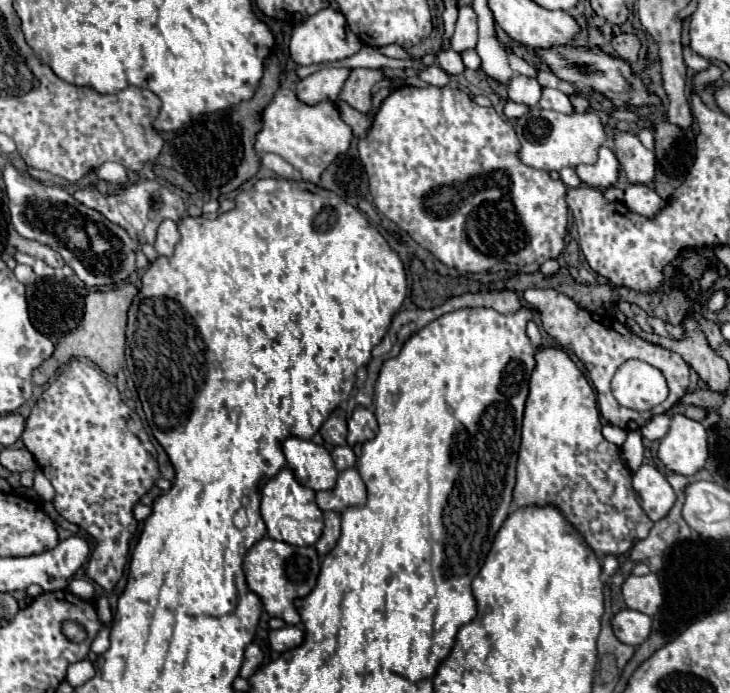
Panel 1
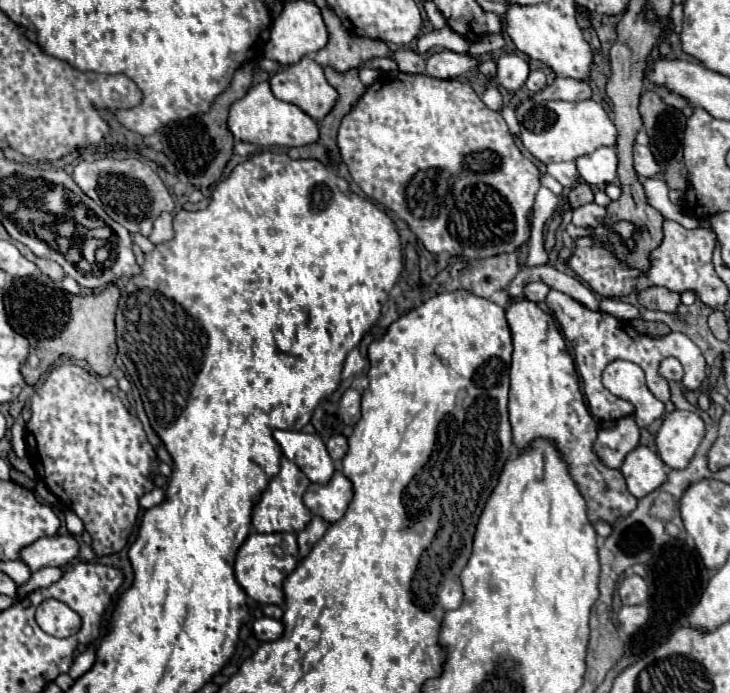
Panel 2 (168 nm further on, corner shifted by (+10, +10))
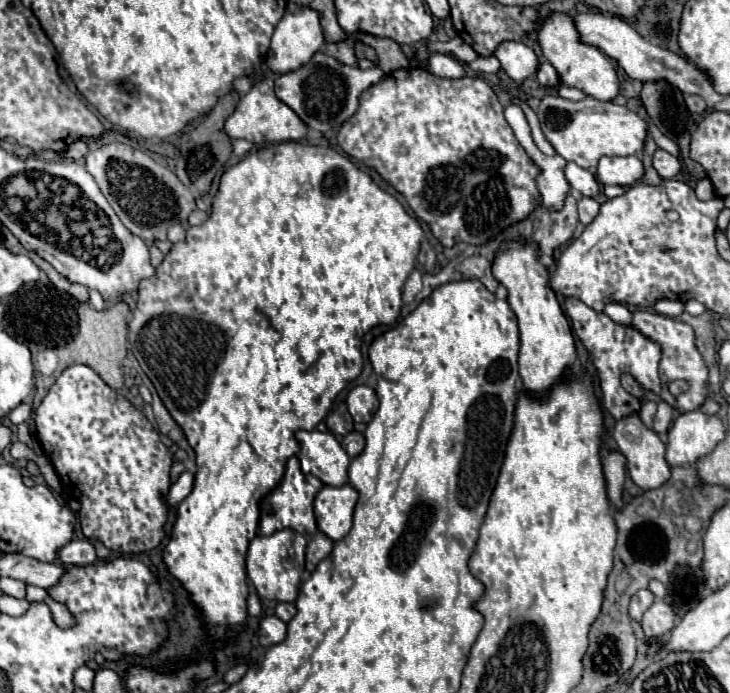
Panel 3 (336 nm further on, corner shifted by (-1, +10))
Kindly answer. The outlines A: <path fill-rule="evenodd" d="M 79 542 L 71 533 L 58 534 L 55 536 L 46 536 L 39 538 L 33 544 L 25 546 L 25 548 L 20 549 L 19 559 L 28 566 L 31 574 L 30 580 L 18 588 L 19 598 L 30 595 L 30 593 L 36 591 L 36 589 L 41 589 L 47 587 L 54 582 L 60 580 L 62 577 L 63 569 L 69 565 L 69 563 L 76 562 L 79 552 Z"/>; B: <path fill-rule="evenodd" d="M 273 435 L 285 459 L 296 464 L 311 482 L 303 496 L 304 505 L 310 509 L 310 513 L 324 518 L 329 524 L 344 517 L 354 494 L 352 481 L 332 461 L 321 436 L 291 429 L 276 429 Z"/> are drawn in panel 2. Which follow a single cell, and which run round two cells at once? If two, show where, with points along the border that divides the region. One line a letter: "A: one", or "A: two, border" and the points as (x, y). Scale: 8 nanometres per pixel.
A: two, border (62, 569), (60, 567), (46, 566), (33, 573)
B: two, border (337, 467), (326, 483), (311, 483)

